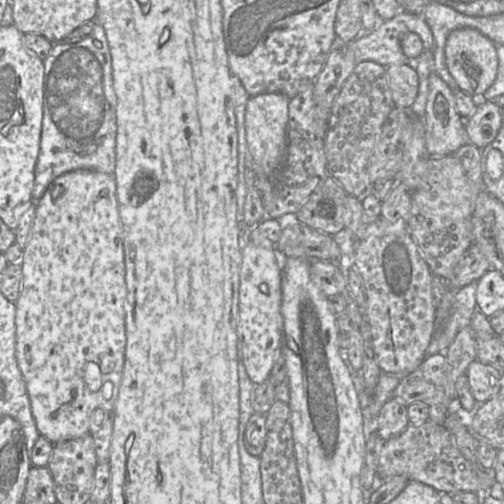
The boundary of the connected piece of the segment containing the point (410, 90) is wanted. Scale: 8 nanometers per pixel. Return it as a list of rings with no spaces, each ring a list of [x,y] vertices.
[[[397,64],[387,66],[386,73],[395,107],[411,107],[419,91],[416,70],[406,64]]]

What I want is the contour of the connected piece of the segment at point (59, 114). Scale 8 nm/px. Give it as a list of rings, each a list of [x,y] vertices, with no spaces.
[[[97,23],[94,24],[89,35],[77,42],[55,44],[48,56],[41,59],[44,64],[44,104],[40,135],[40,149],[35,166],[34,188],[32,192],[33,201],[38,201],[47,188],[59,176],[75,170],[93,170],[101,173],[112,174],[116,163],[116,95],[113,88],[111,55],[104,29]]]

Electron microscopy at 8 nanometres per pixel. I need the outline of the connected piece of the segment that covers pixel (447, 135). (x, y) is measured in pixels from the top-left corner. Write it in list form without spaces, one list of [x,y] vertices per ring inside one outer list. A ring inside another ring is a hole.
[[[432,72],[429,77],[429,94],[422,120],[425,126],[426,148],[429,156],[445,156],[469,143],[465,119],[457,112],[454,93],[435,72]]]

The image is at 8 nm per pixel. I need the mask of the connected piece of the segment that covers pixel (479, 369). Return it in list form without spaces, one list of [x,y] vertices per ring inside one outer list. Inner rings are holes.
[[[474,360],[465,374],[477,402],[484,403],[498,392],[502,373],[494,366]]]

